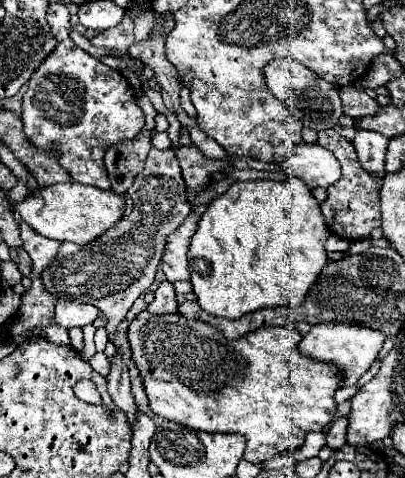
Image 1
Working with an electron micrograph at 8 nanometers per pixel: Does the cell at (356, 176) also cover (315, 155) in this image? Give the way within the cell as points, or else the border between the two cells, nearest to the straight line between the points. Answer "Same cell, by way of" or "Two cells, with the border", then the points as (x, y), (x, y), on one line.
Two cells, with the border (318, 144), (331, 151), (341, 167), (341, 177), (327, 188)

